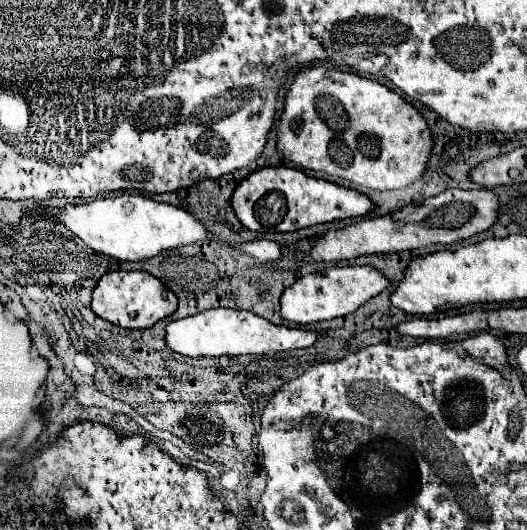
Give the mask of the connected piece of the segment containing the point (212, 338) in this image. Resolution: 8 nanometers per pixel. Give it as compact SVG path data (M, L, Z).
M209 309L179 321L171 321L165 327L167 347L187 357L219 357L219 355L247 355L247 353L267 355L289 349L303 349L311 347L319 335L321 333L273 325L271 321L265 321L255 313L237 309Z

